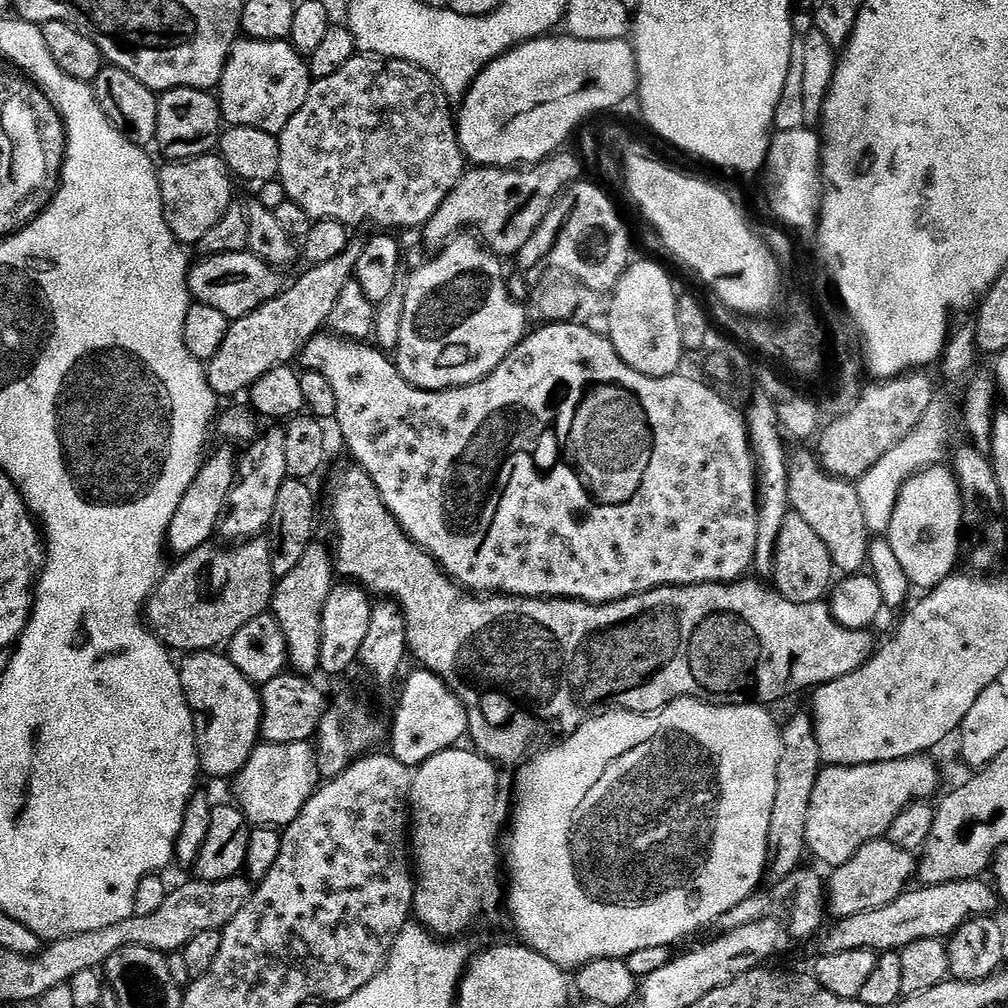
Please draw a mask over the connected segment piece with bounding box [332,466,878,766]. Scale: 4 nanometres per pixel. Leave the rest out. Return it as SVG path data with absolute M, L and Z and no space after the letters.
M351 466L345 472L340 472L336 476L336 481L332 484L332 524L336 527L336 552L334 548L334 568L337 573L340 572L345 581L355 582L360 585L361 588L368 589L369 593L376 598L387 598L389 601L395 601L400 605L401 610L404 612L406 626L408 627L408 651L414 657L417 656L421 660L419 662L425 669L431 672L435 672L444 680L446 686L452 691L462 703L464 703L465 710L468 712L469 726L467 735L470 740L473 740L475 751L485 755L490 760L499 762L501 765L513 766L519 765L521 761L525 759L533 751L532 743L535 742L536 736L532 733L532 716L549 732L550 735L556 736L555 738L564 737L567 738L572 733L578 731L588 720L591 720L593 715L599 713L601 709L604 710L623 710L626 712L638 712L641 714L651 714L653 712L659 712L668 704L672 704L676 700L683 700L685 698L695 698L697 700L706 700L709 704L750 704L753 700L758 701L764 706L773 706L779 700L784 700L787 696L792 696L795 692L807 693L809 690L815 690L820 687L821 684L829 684L834 682L838 678L842 678L846 674L854 674L854 670L858 670L868 661L871 656L878 650L878 640L875 640L871 636L872 632L862 629L847 629L846 626L842 626L838 621L832 617L832 612L827 603L821 602L818 604L799 604L798 602L790 602L785 600L779 592L773 590L767 583L761 582L756 578L745 578L737 580L734 584L677 584L675 586L669 586L666 588L655 588L649 592L640 592L636 596L627 596L624 600L615 600L609 604L588 604L584 600L565 600L563 598L533 598L531 596L501 596L499 594L477 594L468 591L466 588L460 587L451 576L444 573L443 568L437 564L436 560L428 552L424 552L416 545L415 542L405 532L400 529L400 524L394 518L394 514L390 514L390 510L386 506L386 502L382 502L382 498L378 494L378 486L374 486L374 482L369 478L365 472L363 472L359 466Z

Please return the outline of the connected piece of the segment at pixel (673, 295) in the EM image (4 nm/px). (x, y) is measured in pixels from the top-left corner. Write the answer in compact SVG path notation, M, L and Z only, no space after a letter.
M652 260L629 263L628 269L611 293L612 308L607 309L610 320L608 339L616 352L631 368L647 376L671 376L677 371L676 301L678 291L668 272Z

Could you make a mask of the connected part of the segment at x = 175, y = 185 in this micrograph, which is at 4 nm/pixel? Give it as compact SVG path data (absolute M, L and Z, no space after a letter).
M220 154L199 156L193 160L168 162L163 166L165 168L161 167L159 169L160 193L162 194L162 202L164 203L164 217L166 218L166 222L181 245L199 245L200 240L206 238L206 234L210 234L210 230L214 230L214 226L218 226L218 222L222 216L226 214L228 208L232 207L234 203L234 197L232 197L234 175Z

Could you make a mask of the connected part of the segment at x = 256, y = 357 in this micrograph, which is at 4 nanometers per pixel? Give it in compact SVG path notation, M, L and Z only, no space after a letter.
M349 239L346 250L342 250L338 258L311 265L307 269L309 272L302 273L289 288L287 285L270 302L229 323L222 350L218 350L218 354L206 364L208 385L216 391L217 397L247 393L252 384L262 378L262 374L291 365L292 359L295 356L297 359L304 347L325 331L330 314L338 302L338 294L342 294L347 284L353 283L364 246L363 239Z

